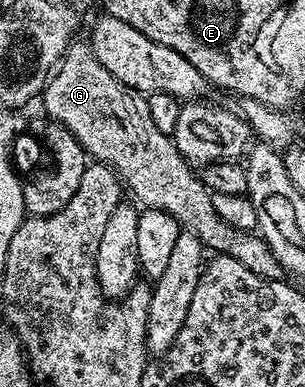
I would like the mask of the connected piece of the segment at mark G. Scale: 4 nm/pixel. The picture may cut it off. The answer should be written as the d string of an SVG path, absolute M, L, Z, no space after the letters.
M74 41L70 43L68 49L65 50L65 55L50 74L48 83L45 84L44 99L45 111L50 115L48 118L52 122L64 125L77 138L79 145L83 145L86 156L113 168L117 173L117 178L127 188L128 194L130 191L138 199L136 202L142 208L166 211L176 223L181 224L184 230L200 237L202 244L208 250L210 247L210 252L224 253L235 257L235 261L239 261L239 265L247 265L247 269L251 269L251 273L264 279L282 278L281 263L260 234L234 231L230 223L224 223L213 204L214 192L206 187L200 174L186 163L179 153L179 149L173 144L172 138L159 133L155 121L151 121L148 98L134 87L123 85L123 81L111 77L111 73L107 73L107 69L103 69L103 65L99 65L93 48L89 46L88 42Z

